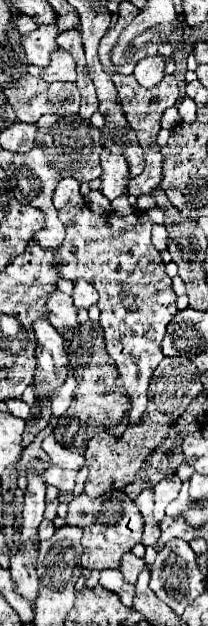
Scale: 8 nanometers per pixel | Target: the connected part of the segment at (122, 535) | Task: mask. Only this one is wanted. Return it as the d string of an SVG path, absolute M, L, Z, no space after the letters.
M107 491L101 497L87 497L85 493L77 495L69 503L69 511L65 517L67 525L77 525L83 529L81 545L83 545L83 567L87 569L119 569L121 557L129 553L143 537L143 523L141 513L135 501L125 491Z

